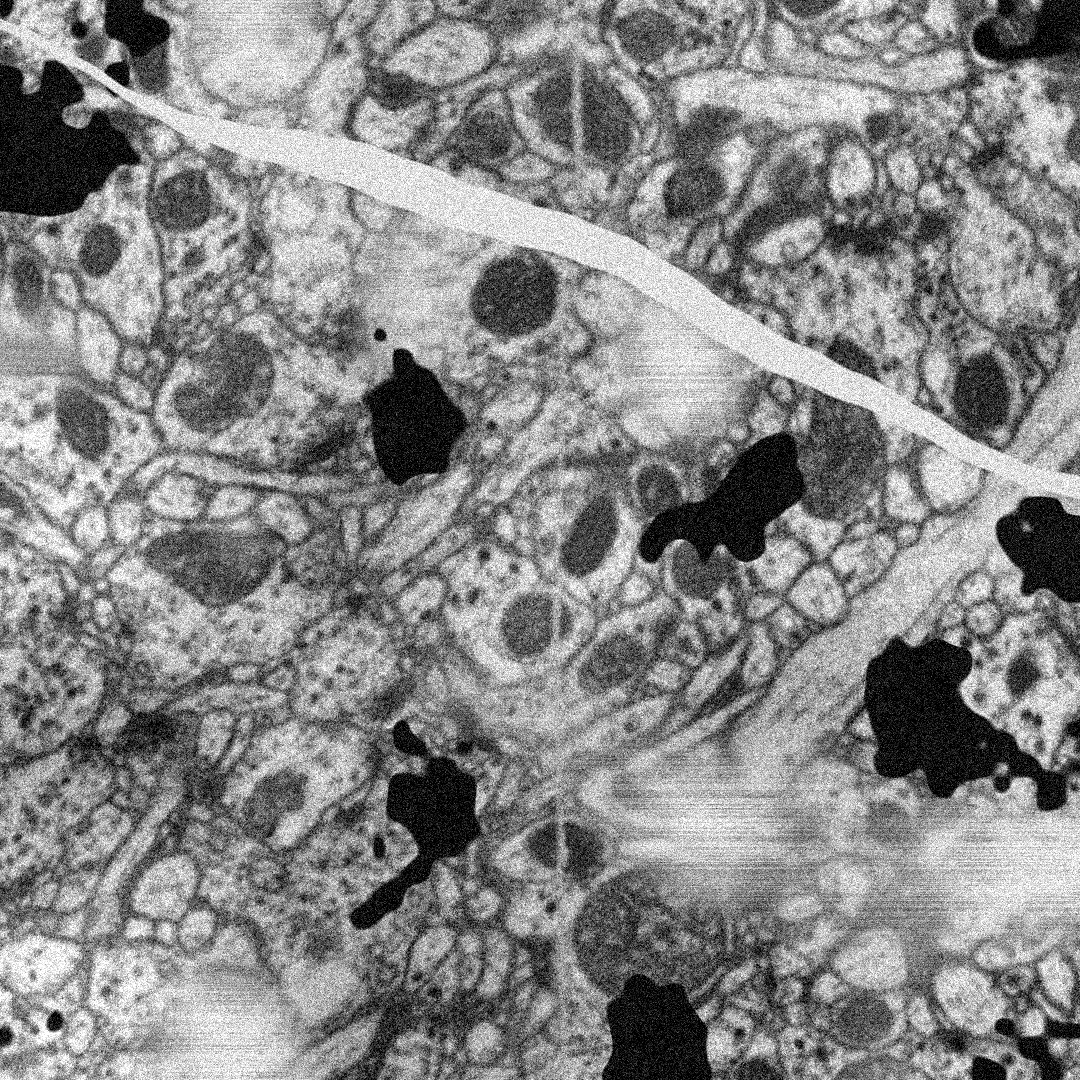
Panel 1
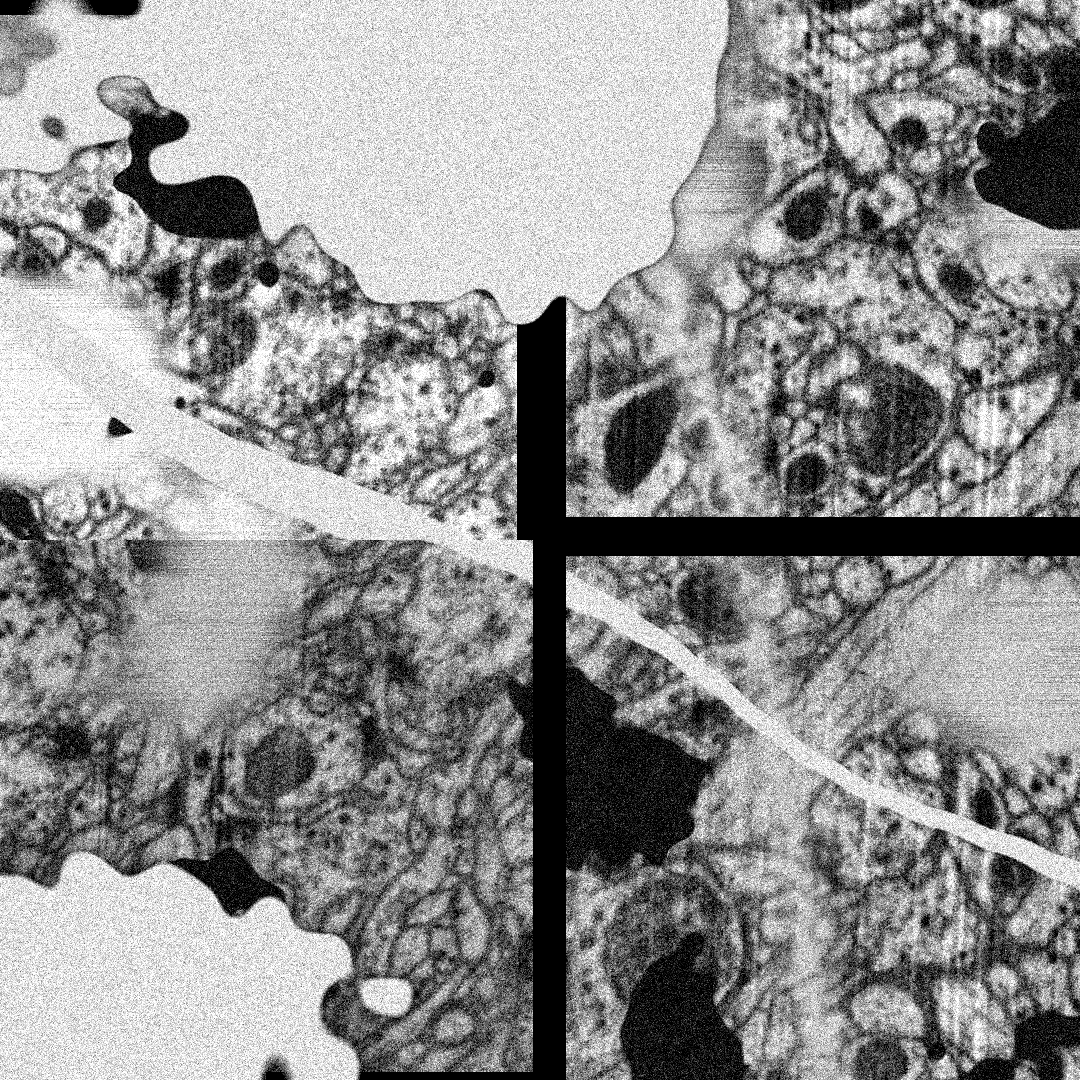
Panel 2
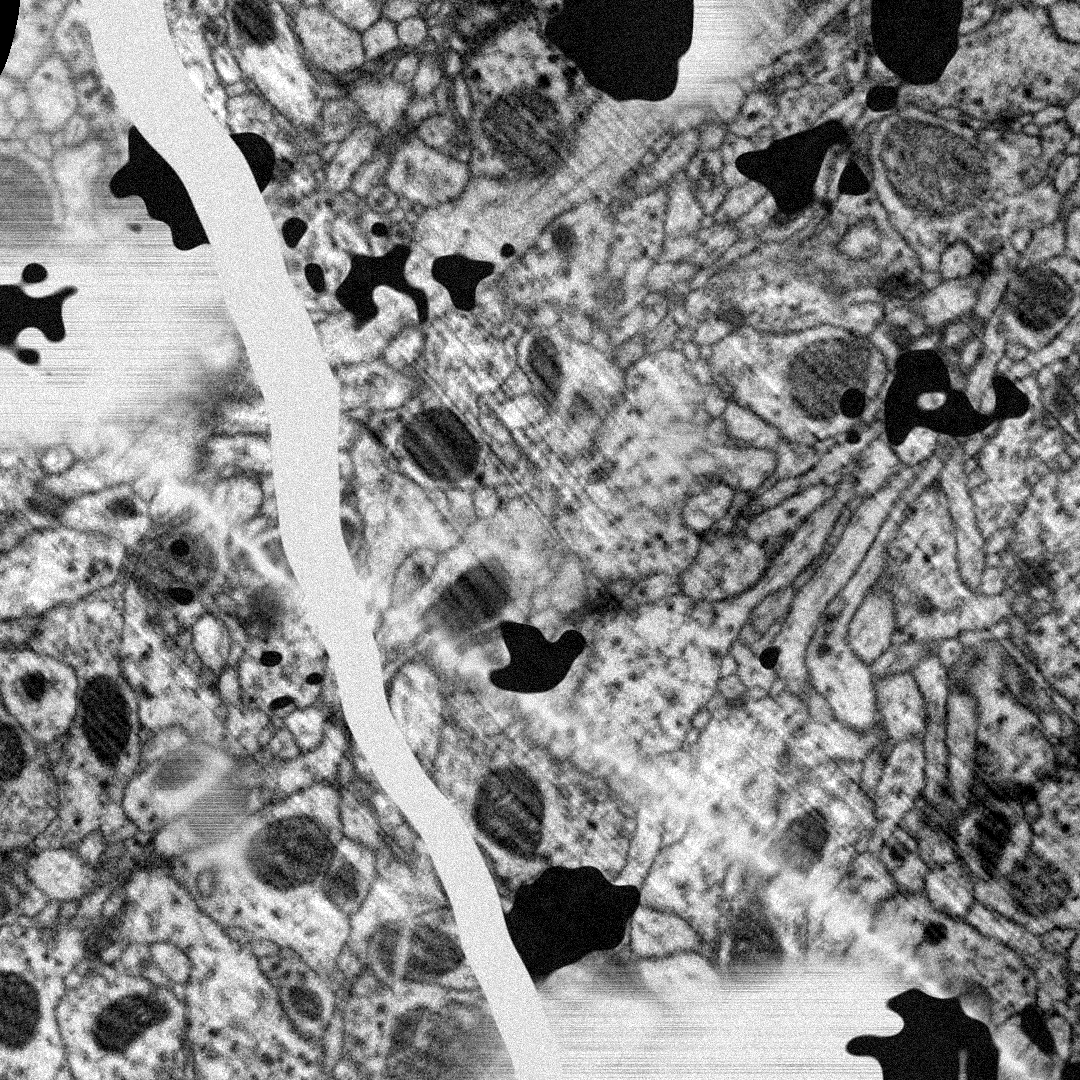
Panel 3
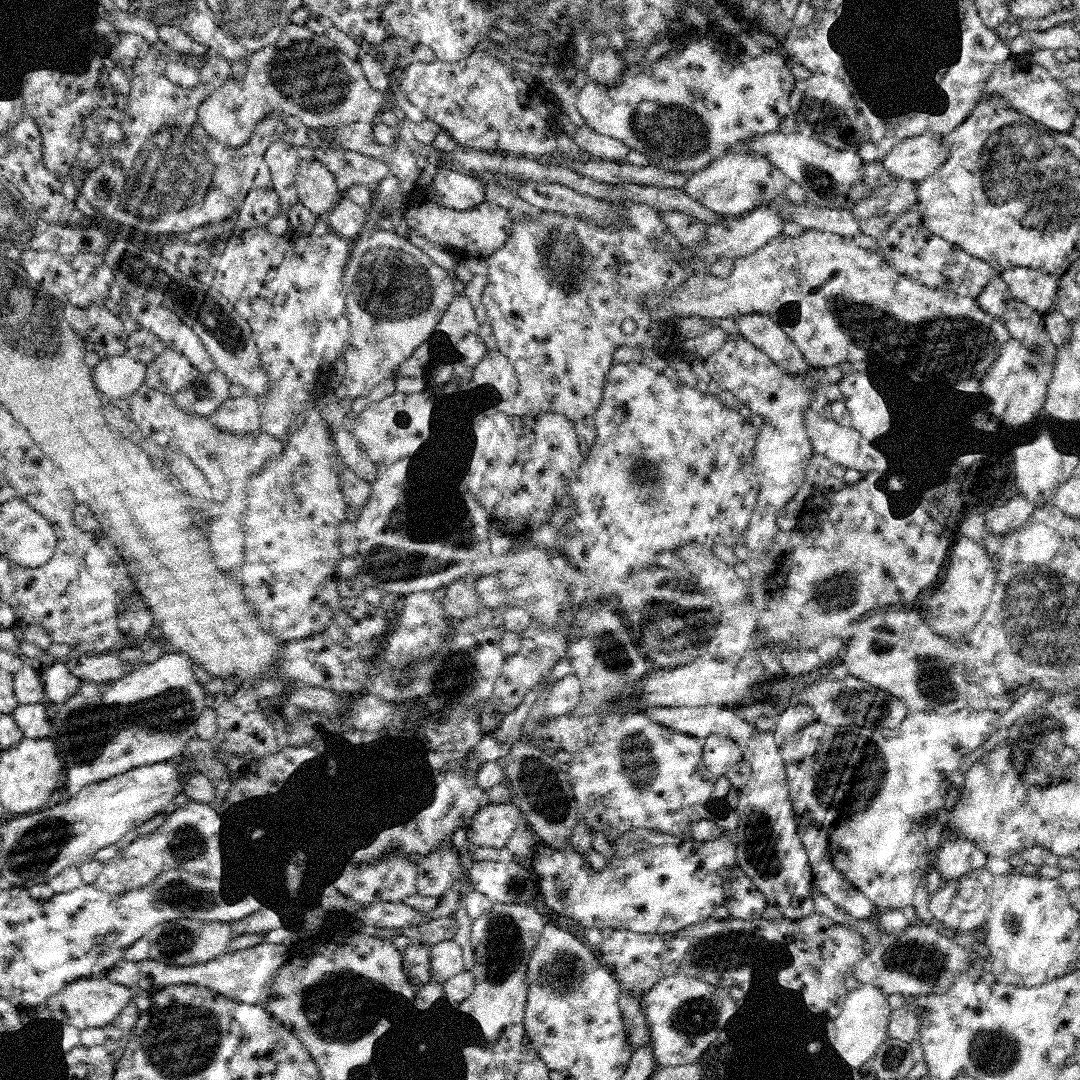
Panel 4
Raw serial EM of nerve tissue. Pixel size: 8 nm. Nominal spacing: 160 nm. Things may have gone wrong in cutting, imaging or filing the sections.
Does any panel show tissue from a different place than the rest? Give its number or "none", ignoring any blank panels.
none

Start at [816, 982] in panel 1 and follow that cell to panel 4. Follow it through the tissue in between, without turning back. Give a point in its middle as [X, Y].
[31, 718]

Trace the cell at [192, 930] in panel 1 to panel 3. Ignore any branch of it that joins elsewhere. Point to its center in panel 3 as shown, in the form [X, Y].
[960, 261]

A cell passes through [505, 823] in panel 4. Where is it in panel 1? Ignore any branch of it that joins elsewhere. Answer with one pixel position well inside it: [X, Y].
[817, 593]

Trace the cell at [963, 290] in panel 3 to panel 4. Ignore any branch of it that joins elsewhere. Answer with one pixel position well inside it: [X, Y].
[317, 188]

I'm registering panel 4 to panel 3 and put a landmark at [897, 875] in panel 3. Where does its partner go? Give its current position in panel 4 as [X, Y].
[878, 210]

